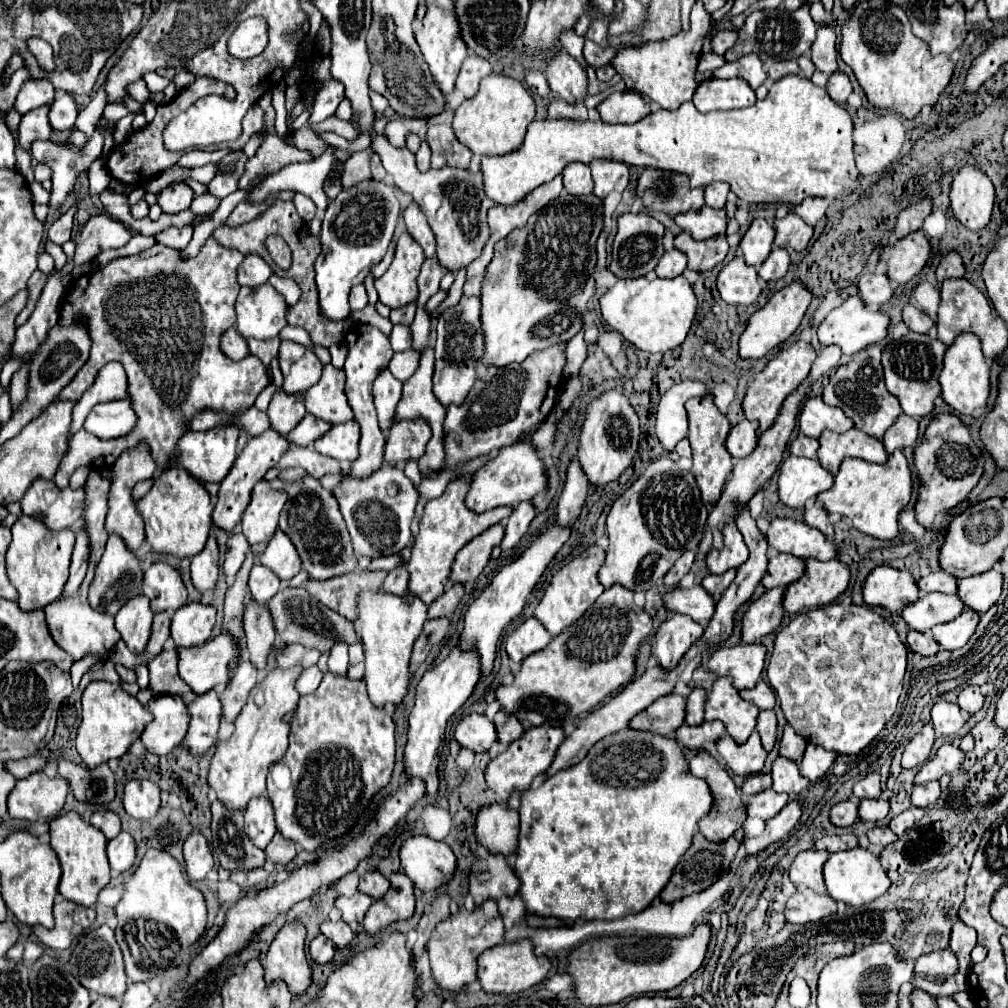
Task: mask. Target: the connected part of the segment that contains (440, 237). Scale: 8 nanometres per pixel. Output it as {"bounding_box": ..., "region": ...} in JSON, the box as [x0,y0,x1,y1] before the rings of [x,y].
{"bounding_box":[371,134,495,272],"region":[[[375,134],[371,148],[381,156],[387,174],[393,178],[395,186],[401,192],[413,196],[413,200],[421,206],[427,216],[427,222],[437,238],[437,260],[449,272],[459,272],[467,268],[473,260],[477,260],[483,252],[483,246],[489,240],[489,224],[487,210],[495,206],[483,192],[481,172],[477,168],[457,170],[457,168],[441,168],[419,172],[415,166],[415,156],[407,148],[393,148],[383,134]]]}

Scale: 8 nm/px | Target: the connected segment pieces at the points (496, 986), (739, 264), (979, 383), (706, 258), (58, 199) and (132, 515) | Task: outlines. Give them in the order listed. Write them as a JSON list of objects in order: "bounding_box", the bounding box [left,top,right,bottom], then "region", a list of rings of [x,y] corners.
[{"bounding_box":[477,940,551,994],"region":[[[531,940],[521,942],[503,942],[501,946],[491,948],[489,952],[481,954],[477,960],[477,976],[481,982],[481,988],[485,992],[499,992],[499,994],[515,994],[523,992],[535,984],[541,984],[549,972],[551,972],[551,958],[537,956]]]},{"bounding_box":[717,254,759,304],"region":[[[737,254],[717,276],[717,290],[721,298],[727,304],[753,304],[759,294],[759,282],[757,282],[757,270],[749,264],[745,264],[743,256]]]},{"bounding_box":[939,334,991,414],"region":[[[961,334],[957,340],[947,348],[943,370],[939,376],[939,384],[943,388],[943,400],[953,408],[955,414],[973,414],[979,408],[987,406],[989,392],[991,392],[991,368],[985,362],[981,352],[981,342],[973,334]]]},{"bounding_box":[675,232,729,272],"region":[[[681,232],[675,238],[675,248],[687,254],[689,258],[687,268],[697,270],[697,272],[707,272],[715,268],[719,262],[725,260],[727,250],[729,250],[725,234],[697,242],[693,240],[693,236],[689,236],[689,232]]]},{"bounding_box":[31,130,105,206],"region":[[[95,130],[95,134],[91,136],[89,144],[83,150],[67,148],[63,144],[55,144],[51,140],[47,140],[47,142],[39,140],[39,142],[31,144],[31,156],[39,162],[45,160],[53,170],[53,178],[51,178],[53,190],[51,190],[49,206],[63,204],[69,190],[73,188],[75,176],[81,174],[83,170],[87,170],[93,160],[101,158],[104,140],[105,138],[99,130]]]},{"bounding_box":[105,444,157,552],"region":[[[139,444],[127,452],[121,454],[121,458],[115,462],[113,470],[111,470],[111,490],[109,490],[109,510],[107,510],[107,518],[105,518],[105,530],[107,534],[117,534],[125,540],[125,546],[133,552],[139,550],[139,546],[145,540],[145,530],[143,530],[143,520],[141,516],[137,516],[135,510],[135,502],[131,500],[131,488],[139,482],[139,480],[147,480],[153,478],[157,472],[157,466],[149,454],[149,448],[145,444]]]}]

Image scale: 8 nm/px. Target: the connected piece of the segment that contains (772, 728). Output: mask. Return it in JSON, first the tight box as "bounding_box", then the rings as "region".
{"bounding_box":[757,710,777,750],"region":[[[773,710],[759,712],[757,716],[757,732],[761,734],[761,742],[765,750],[773,750],[777,742],[777,718]]]}

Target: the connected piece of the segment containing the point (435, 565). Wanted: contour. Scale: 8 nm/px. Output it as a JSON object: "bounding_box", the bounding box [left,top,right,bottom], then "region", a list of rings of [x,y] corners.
{"bounding_box":[407,476,513,606],"region":[[[459,476],[447,484],[445,492],[439,498],[433,498],[425,504],[419,534],[415,538],[413,554],[409,558],[407,568],[411,574],[409,592],[413,592],[413,596],[421,596],[421,600],[425,600],[427,606],[433,604],[445,592],[445,586],[451,578],[451,568],[453,568],[453,560],[455,560],[457,552],[467,542],[471,542],[477,534],[481,534],[489,526],[501,522],[503,518],[509,516],[509,512],[513,512],[511,506],[499,506],[499,508],[493,508],[493,510],[481,512],[481,514],[469,510],[465,504],[469,484],[471,484],[471,476]]]}

